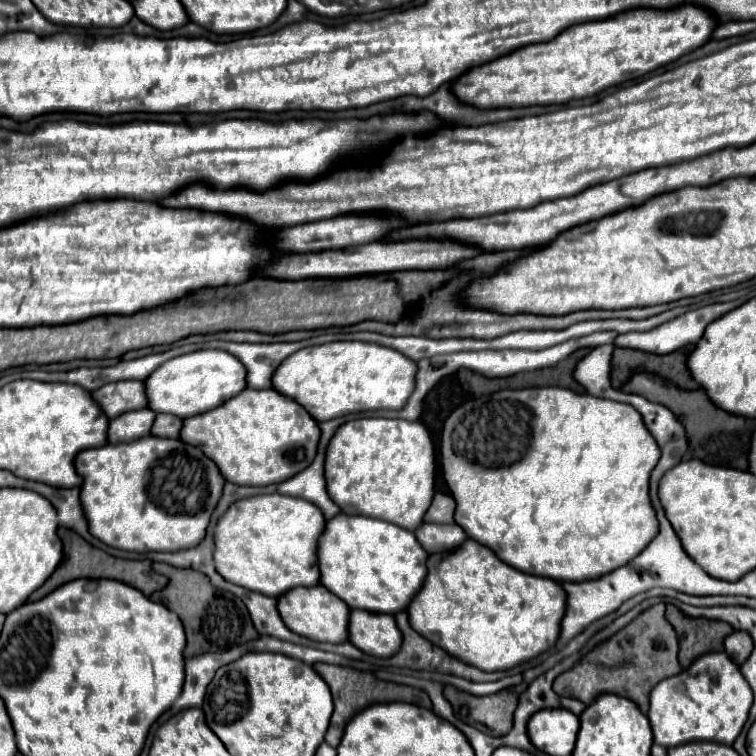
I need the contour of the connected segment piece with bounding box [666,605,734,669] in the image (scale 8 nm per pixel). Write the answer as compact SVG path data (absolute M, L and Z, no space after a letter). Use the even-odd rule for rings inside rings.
M668 605L666 617L672 623L672 627L678 633L680 639L680 665L686 669L692 659L712 653L712 651L722 651L724 647L724 637L730 635L734 629L726 621L712 621L712 619L690 619L686 617L680 609L674 605Z

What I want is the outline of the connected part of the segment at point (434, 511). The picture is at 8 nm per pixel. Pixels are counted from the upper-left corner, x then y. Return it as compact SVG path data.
M436 493L426 515L424 523L454 523L456 503L448 493Z

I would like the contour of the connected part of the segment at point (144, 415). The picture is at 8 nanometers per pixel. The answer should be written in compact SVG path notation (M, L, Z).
M138 409L138 411L126 411L108 423L108 443L128 443L140 437L150 435L152 419L156 417L154 411Z

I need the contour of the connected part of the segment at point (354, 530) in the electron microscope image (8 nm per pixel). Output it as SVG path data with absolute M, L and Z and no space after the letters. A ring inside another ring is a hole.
M344 515L328 519L316 547L320 583L340 597L350 609L364 609L372 613L404 611L426 575L426 551L420 547L412 531L394 523Z

